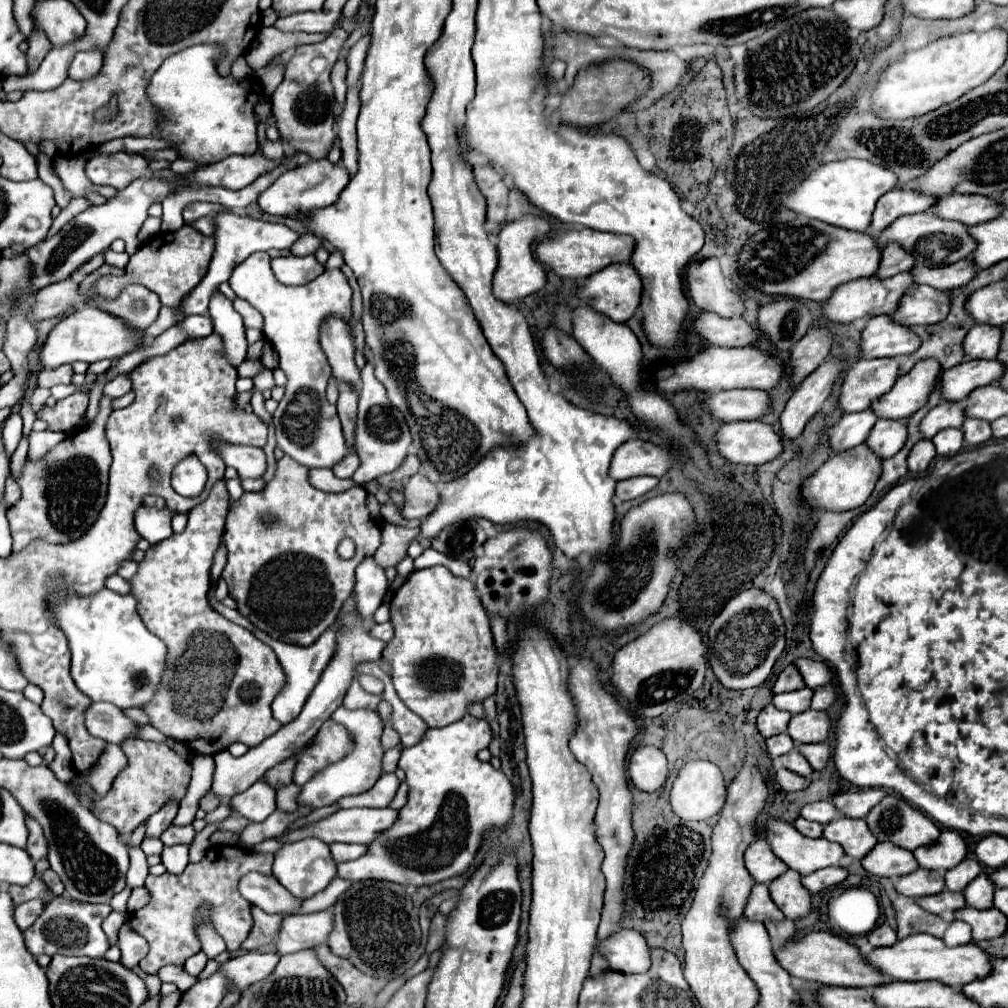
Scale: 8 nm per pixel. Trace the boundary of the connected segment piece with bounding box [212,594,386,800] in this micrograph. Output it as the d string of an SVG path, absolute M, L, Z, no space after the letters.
M350 594L338 614L338 620L340 624L340 632L336 634L336 650L334 650L334 656L332 660L328 662L328 666L324 668L318 684L314 686L314 690L310 692L300 716L282 726L276 734L272 734L270 738L262 740L258 746L250 748L244 756L240 758L234 758L232 754L228 754L226 750L222 752L216 752L214 754L214 760L216 760L216 772L214 772L214 784L212 784L212 792L224 800L230 800L234 794L240 794L244 792L248 786L252 786L256 780L260 780L264 776L264 772L268 772L272 766L280 764L282 760L288 760L292 758L300 748L304 748L312 736L318 732L320 724L324 720L328 720L332 716L332 712L342 706L342 700L346 696L346 690L350 688L352 684L352 678L356 674L356 668L358 664L364 664L364 662L376 662L380 660L382 656L382 650L386 648L386 642L370 636L370 630L364 626L364 620L362 616L358 614L358 608L356 608L356 594Z

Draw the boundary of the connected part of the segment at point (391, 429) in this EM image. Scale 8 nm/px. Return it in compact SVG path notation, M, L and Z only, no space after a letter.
M366 364L362 368L362 388L358 402L358 422L356 422L356 454L360 458L360 468L354 472L352 480L358 484L370 482L382 474L388 474L404 462L408 454L408 446L412 444L412 434L408 424L398 408L386 396L386 390L374 376L374 366Z

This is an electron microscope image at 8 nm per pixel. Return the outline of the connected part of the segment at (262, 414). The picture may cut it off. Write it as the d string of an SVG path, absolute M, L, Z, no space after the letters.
M254 390L254 396L252 396L252 410L254 410L254 414L256 414L264 424L270 424L270 422L272 422L272 414L266 412L266 408L264 408L264 397L262 392L258 392L258 390Z

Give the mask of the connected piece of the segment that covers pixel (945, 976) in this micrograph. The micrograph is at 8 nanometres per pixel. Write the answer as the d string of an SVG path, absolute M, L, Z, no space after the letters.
M912 934L904 940L898 940L890 948L874 948L868 956L868 962L878 968L886 980L938 980L942 984L962 988L968 982L986 978L992 972L992 956L976 944L964 944L948 948L944 940L932 934Z

